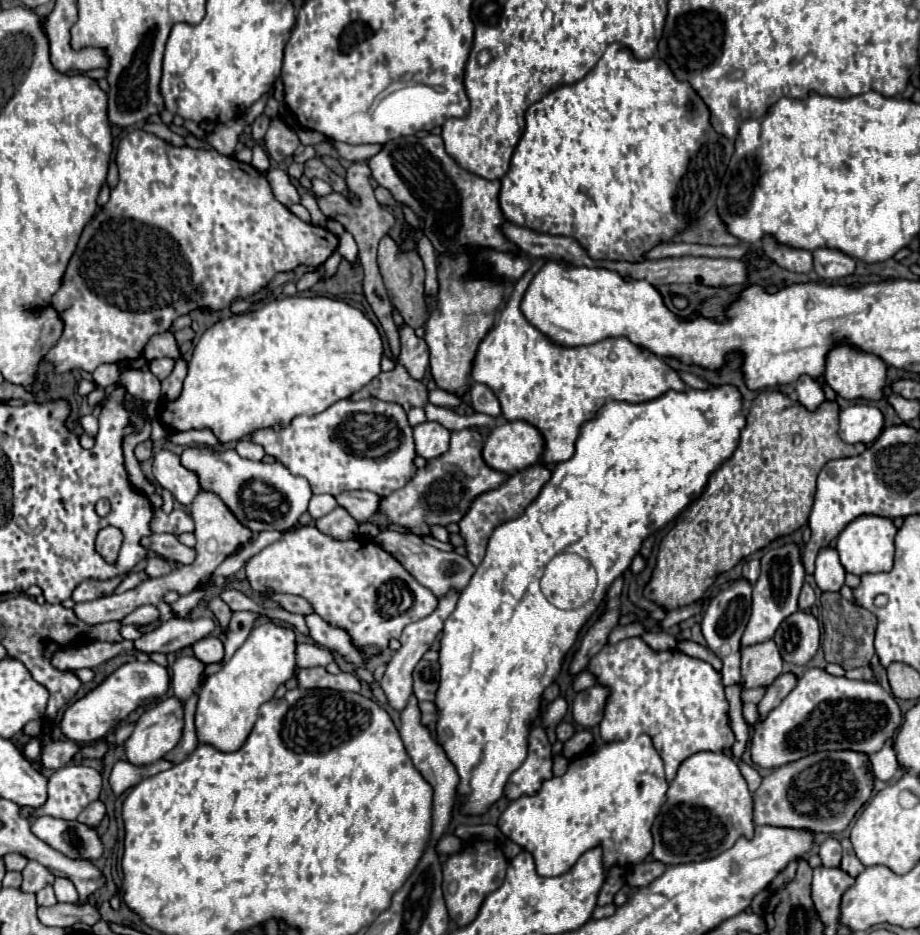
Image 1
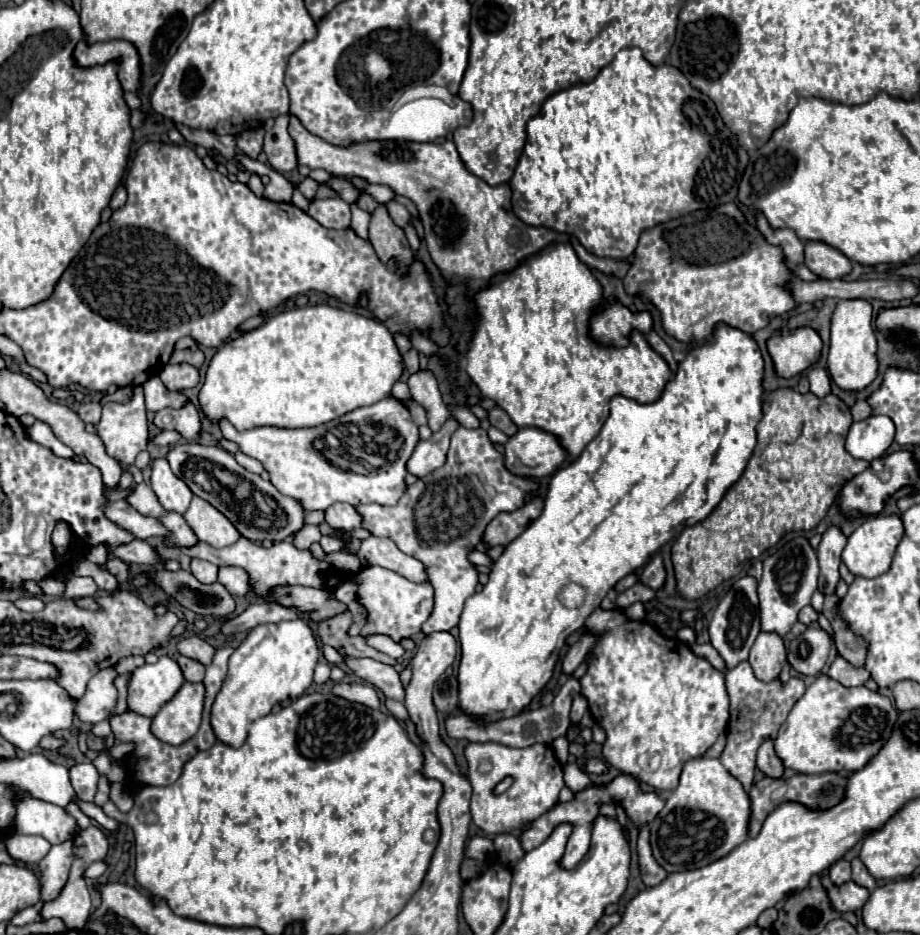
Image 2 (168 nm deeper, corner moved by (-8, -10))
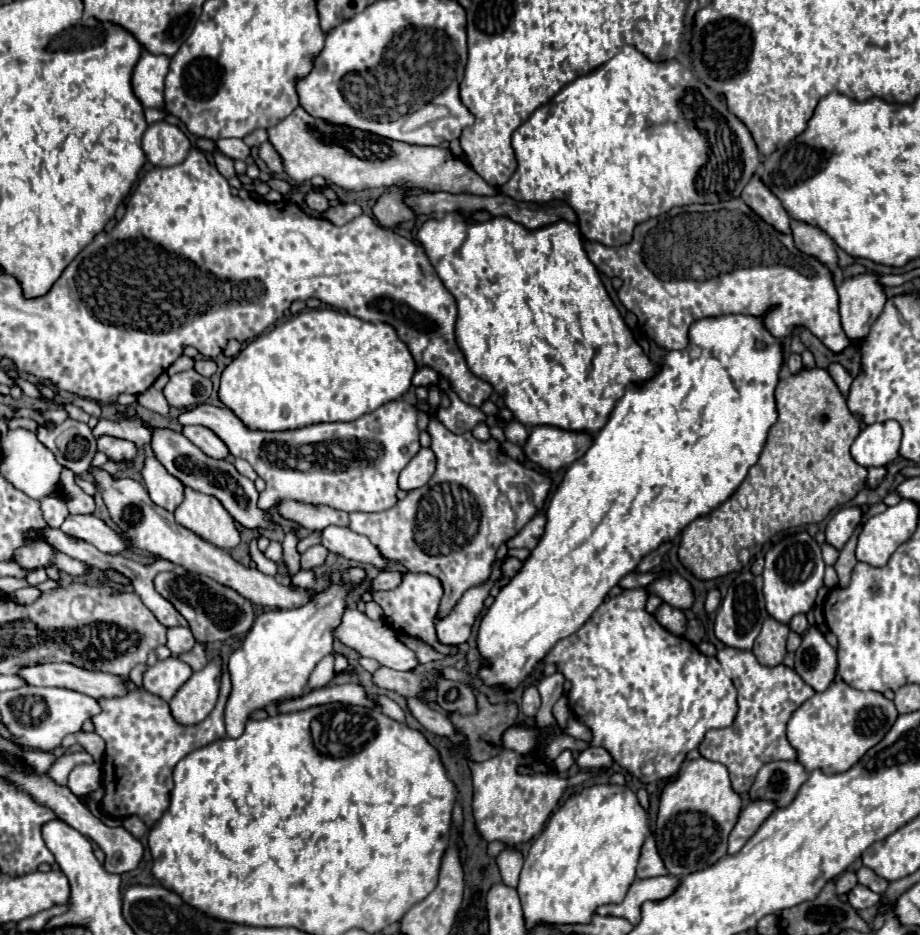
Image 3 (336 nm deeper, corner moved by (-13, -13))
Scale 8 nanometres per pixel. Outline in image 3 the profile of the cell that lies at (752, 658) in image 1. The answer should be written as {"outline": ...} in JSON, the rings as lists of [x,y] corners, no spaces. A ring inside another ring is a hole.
{"outline":[[[768,616],[762,624],[762,630],[756,638],[756,644],[752,648],[754,656],[764,666],[778,666],[786,654],[786,638],[790,628],[786,624],[780,624],[778,620],[772,620]]]}

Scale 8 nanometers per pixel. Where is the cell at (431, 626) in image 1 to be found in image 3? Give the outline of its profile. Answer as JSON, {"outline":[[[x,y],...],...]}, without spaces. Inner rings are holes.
{"outline":[[[438,418],[430,420],[428,434],[432,438],[430,448],[436,456],[436,472],[430,482],[408,492],[404,500],[396,502],[384,512],[352,512],[348,528],[356,534],[366,536],[382,552],[384,558],[402,564],[408,572],[424,572],[436,576],[444,586],[444,598],[438,612],[442,618],[454,608],[454,604],[468,588],[488,580],[498,546],[516,536],[540,512],[540,504],[544,508],[552,480],[548,474],[542,474],[530,466],[522,466],[520,462],[506,456],[494,438],[480,442],[470,432],[452,434]]]}

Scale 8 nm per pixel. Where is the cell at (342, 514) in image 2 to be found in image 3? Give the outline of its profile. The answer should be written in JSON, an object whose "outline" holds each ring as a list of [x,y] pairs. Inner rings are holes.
{"outline":[[[280,500],[280,504],[274,506],[274,510],[294,522],[300,528],[308,530],[322,530],[326,526],[348,526],[348,512],[340,512],[328,506],[316,508],[314,504],[300,504],[294,500]]]}

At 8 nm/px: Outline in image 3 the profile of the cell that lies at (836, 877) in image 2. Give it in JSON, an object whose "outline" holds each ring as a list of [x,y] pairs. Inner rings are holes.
{"outline":[[[848,870],[848,872],[844,872],[844,874],[836,880],[836,892],[838,892],[838,894],[848,894],[856,884],[858,884],[856,874],[854,874],[852,870]]]}

